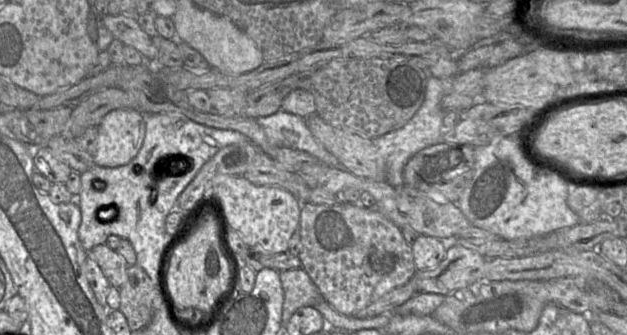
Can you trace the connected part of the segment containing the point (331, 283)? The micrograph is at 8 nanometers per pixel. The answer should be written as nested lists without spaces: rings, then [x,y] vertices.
[[[343,201],[334,205],[302,202],[299,230],[301,268],[317,286],[323,299],[340,314],[353,316],[392,289],[405,285],[417,272],[412,246],[405,241],[400,227],[377,209],[366,209],[360,204]]]

